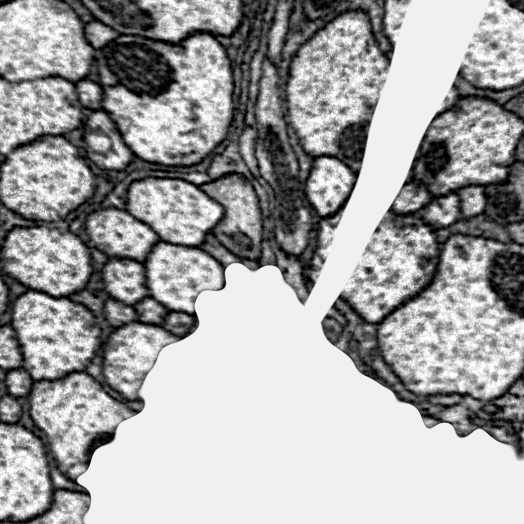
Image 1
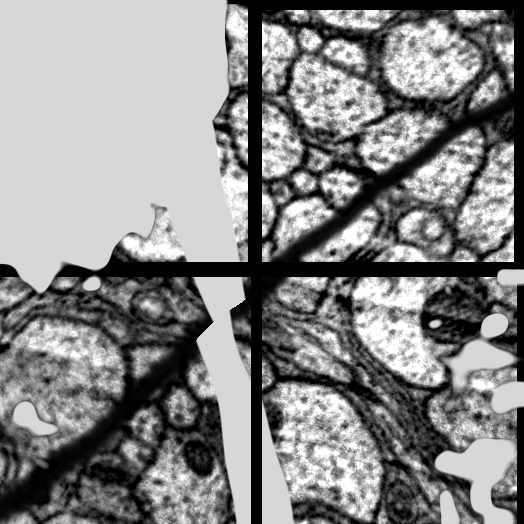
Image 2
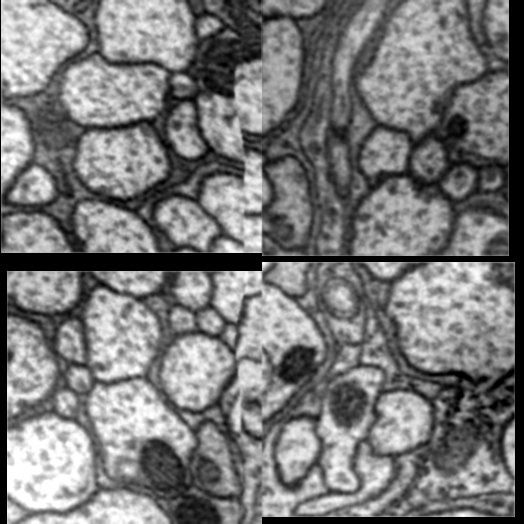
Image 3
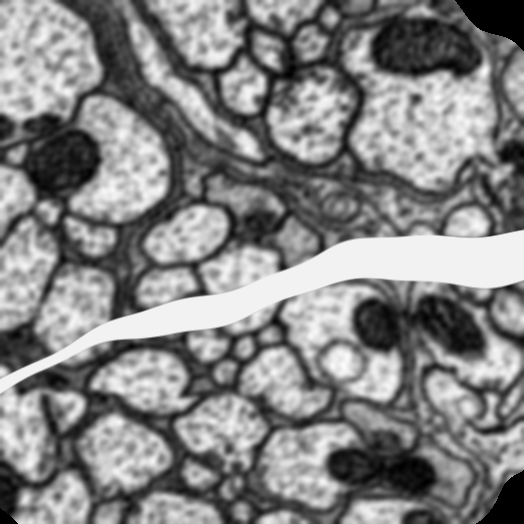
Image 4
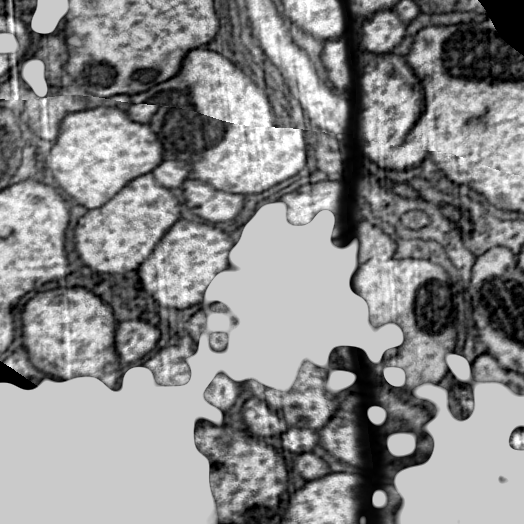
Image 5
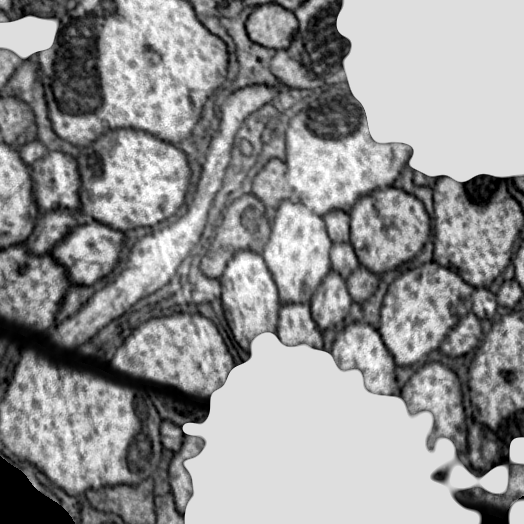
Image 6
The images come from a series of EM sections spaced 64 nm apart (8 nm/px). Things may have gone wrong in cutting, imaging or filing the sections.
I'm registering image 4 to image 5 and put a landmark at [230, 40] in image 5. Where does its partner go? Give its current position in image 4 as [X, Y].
[121, 81]

